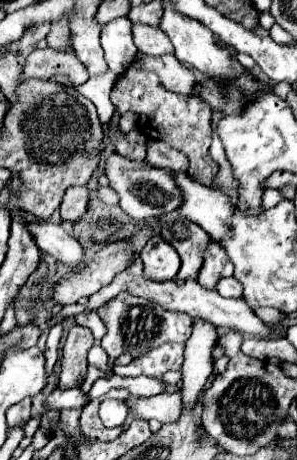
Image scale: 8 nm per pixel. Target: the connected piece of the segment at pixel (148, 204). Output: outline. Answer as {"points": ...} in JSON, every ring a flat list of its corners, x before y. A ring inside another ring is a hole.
{"points":[[115,153,107,159,105,171,111,181,109,187,119,193,119,207,135,221,161,217,163,213,175,211,177,205,181,205,181,195,177,193,177,185,173,185,173,177,169,177,169,173,171,173,169,169,149,171,147,161,135,163,135,161,129,161,129,159]]}

